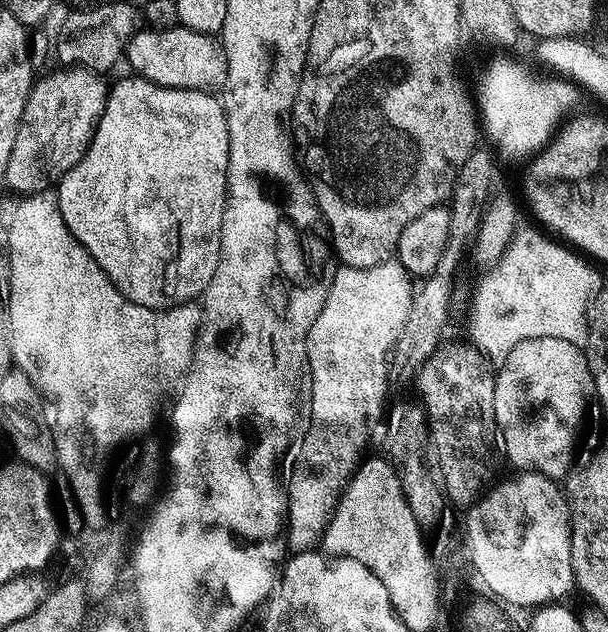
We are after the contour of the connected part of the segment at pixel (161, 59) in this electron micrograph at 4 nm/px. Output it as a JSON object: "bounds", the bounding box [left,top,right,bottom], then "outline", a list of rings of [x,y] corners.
{"bounds":[124,27,228,94],"outline":[[[149,27],[143,28],[130,38],[124,50],[125,64],[130,64],[135,74],[145,81],[151,81],[157,85],[163,85],[169,89],[191,89],[201,93],[217,94],[228,79],[228,63],[226,52],[222,50],[221,44],[211,34],[192,31],[175,27],[172,29],[157,30]]]}

